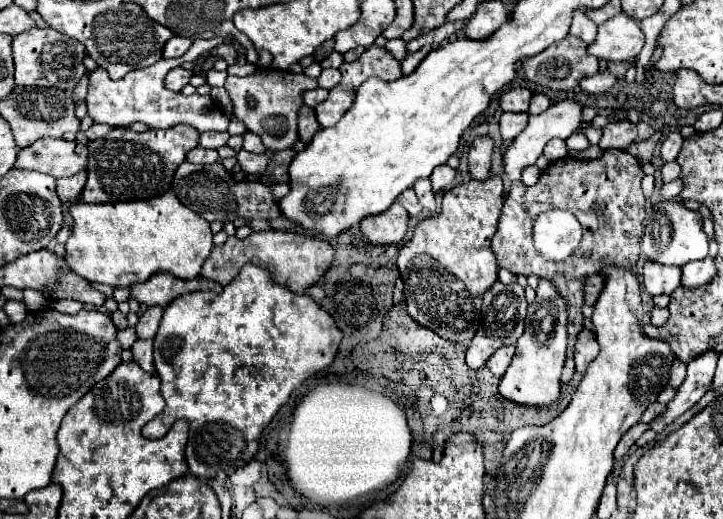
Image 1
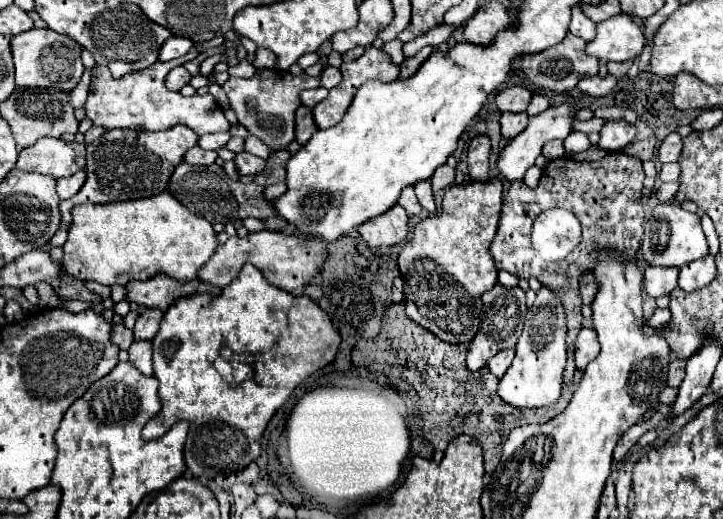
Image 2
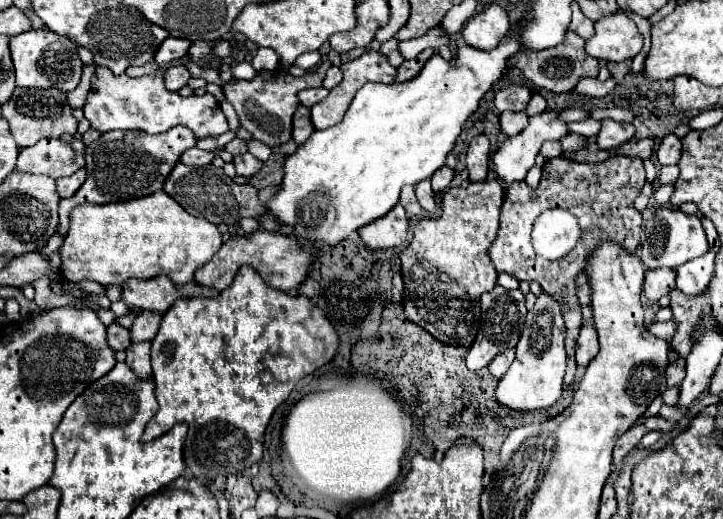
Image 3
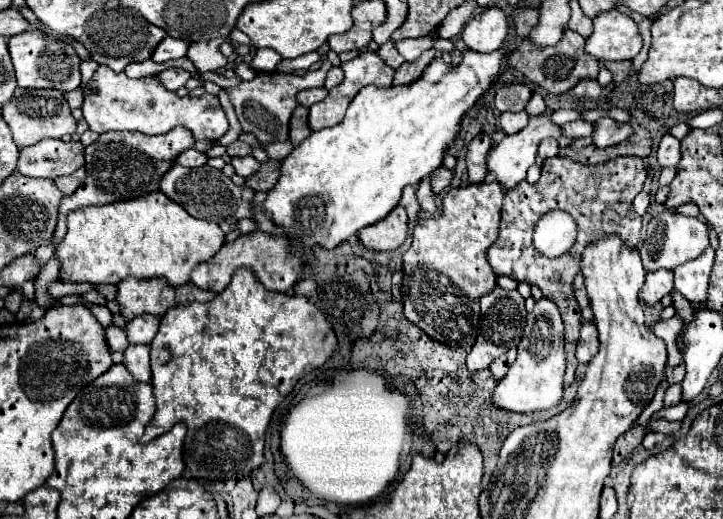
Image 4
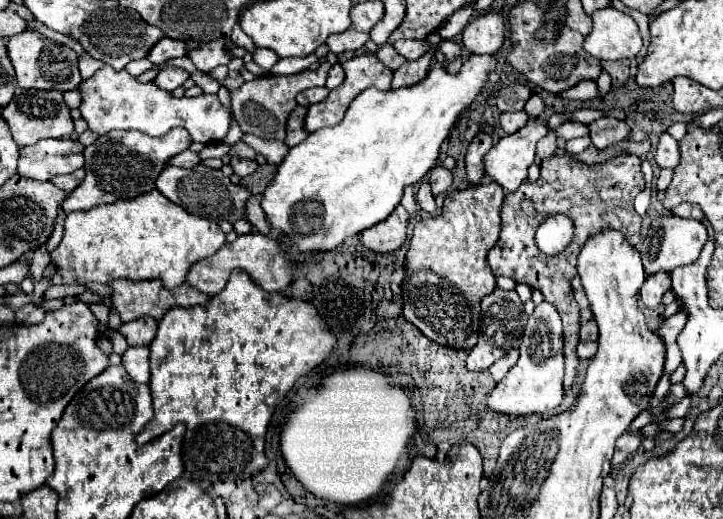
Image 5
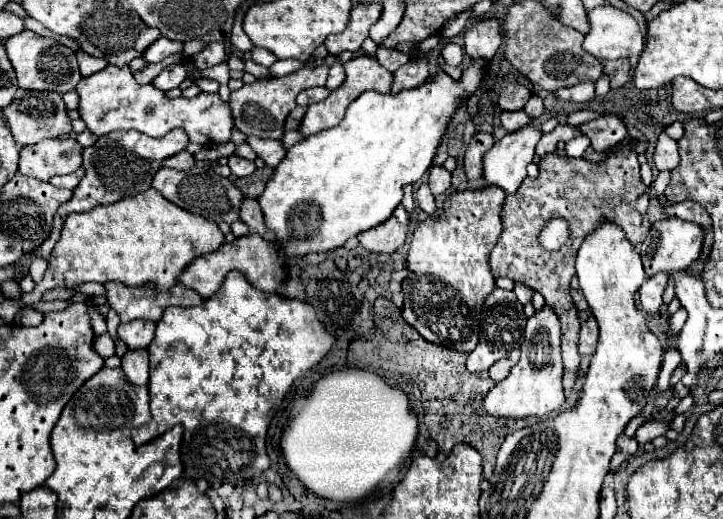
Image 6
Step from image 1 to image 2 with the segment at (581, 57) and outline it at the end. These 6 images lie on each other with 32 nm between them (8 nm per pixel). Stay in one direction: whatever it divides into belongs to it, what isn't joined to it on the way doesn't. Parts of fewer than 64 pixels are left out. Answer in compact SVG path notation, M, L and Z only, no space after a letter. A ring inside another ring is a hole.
M568 34L560 44L556 46L550 46L546 48L544 52L538 52L538 54L532 54L532 56L522 56L520 60L520 68L522 72L528 76L530 82L534 82L536 86L540 88L546 88L546 90L552 90L552 92L568 92L572 90L582 78L586 76L596 76L598 74L598 58L594 56L588 56L584 52L586 48L586 42L580 40L578 36L572 36Z

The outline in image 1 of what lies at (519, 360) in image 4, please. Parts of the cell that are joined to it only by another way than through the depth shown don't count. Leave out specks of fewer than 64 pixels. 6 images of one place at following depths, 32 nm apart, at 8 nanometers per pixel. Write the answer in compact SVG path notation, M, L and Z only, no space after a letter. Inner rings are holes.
M540 278L536 288L536 298L528 306L526 330L516 342L514 358L500 380L500 394L518 404L544 406L560 396L560 372L566 354L566 326L568 326L568 306L560 296L558 288Z

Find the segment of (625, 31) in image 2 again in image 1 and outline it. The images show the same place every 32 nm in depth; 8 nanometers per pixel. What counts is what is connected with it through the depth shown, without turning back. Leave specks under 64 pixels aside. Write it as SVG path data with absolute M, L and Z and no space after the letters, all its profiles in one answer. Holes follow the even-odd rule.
M622 12L598 26L598 36L594 44L588 46L588 54L614 62L632 62L640 54L642 46L644 34L638 28L638 22Z

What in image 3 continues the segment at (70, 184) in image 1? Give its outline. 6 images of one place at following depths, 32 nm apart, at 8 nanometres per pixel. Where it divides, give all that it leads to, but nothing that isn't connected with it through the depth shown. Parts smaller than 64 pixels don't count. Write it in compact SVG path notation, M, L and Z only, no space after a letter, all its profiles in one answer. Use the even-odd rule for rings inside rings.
M84 168L78 170L78 172L74 172L70 178L60 178L60 180L56 180L58 194L60 194L62 198L70 198L70 196L74 196L76 190L84 184L84 180L86 180L86 170L84 170Z

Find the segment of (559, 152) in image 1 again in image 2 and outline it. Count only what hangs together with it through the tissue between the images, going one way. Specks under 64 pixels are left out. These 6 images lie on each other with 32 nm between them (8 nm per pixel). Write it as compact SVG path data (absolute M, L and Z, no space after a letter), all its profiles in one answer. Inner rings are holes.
M552 140L552 142L548 142L548 144L544 146L542 154L544 154L548 160L556 160L556 158L562 158L562 156L566 154L562 140Z

